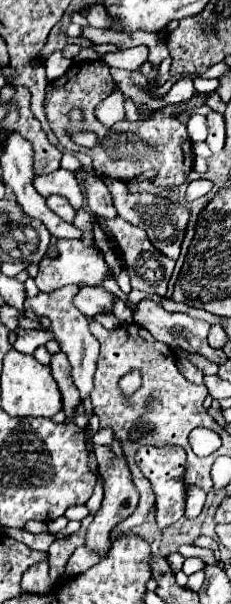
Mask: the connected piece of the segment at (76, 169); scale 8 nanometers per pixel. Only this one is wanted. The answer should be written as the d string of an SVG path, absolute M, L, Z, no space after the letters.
M66 152L63 154L60 167L65 170L72 171L75 175L78 174L81 170L83 170L83 165L70 152Z

